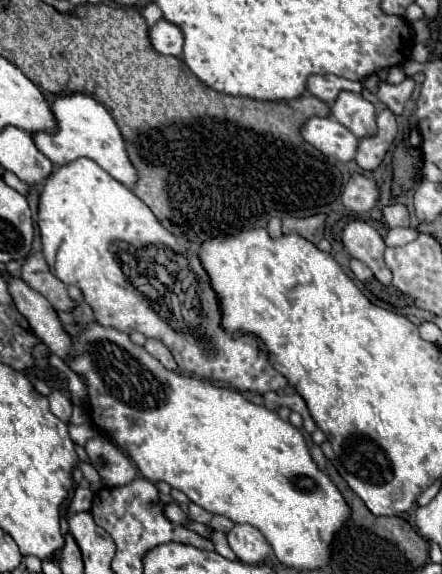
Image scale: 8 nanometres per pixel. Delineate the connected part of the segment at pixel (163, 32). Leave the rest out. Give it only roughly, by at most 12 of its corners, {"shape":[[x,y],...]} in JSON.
{"shape":[[159,20],[149,28],[149,40],[159,54],[179,56],[181,30]]}

